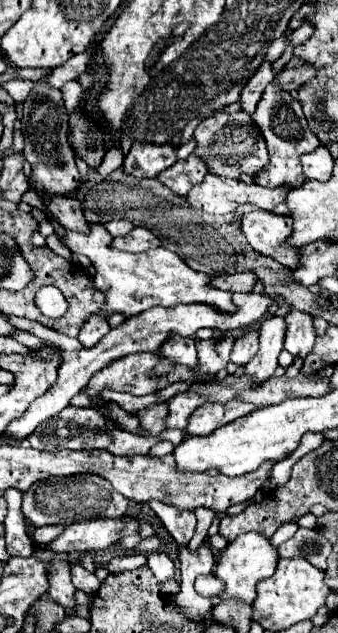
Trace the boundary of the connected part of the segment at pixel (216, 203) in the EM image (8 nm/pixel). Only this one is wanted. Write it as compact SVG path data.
M207 173L201 183L193 185L193 189L187 193L185 199L195 209L201 209L213 215L225 215L225 213L233 213L237 205L247 201L259 205L261 209L271 211L277 203L285 201L285 195L287 195L287 189L283 187L267 189L255 183L247 185L237 179L217 177L213 173Z

